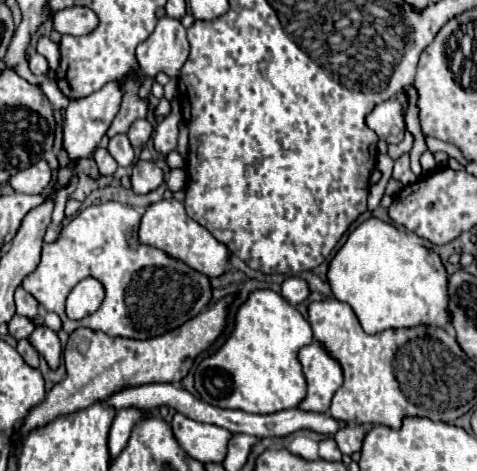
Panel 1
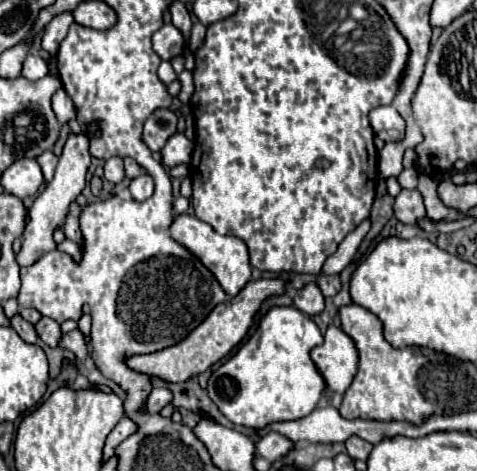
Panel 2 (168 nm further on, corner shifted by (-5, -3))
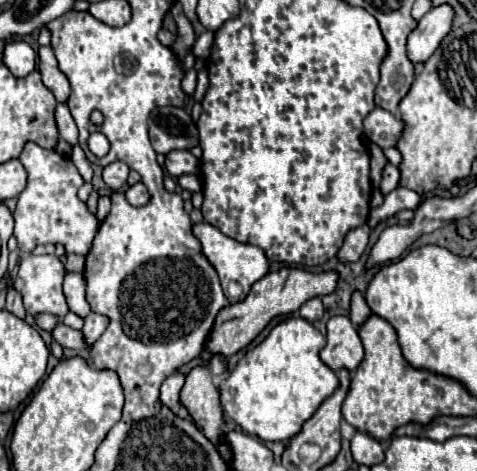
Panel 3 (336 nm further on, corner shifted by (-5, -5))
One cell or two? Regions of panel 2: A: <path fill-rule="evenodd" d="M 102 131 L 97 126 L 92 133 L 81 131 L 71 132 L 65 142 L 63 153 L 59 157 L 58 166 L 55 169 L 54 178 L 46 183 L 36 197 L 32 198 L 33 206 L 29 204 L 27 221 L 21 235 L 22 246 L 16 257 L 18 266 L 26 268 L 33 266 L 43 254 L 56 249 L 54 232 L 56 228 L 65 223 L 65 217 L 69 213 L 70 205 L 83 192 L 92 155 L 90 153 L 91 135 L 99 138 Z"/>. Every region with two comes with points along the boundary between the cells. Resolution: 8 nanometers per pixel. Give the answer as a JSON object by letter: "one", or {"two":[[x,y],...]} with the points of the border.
{"A":"one"}

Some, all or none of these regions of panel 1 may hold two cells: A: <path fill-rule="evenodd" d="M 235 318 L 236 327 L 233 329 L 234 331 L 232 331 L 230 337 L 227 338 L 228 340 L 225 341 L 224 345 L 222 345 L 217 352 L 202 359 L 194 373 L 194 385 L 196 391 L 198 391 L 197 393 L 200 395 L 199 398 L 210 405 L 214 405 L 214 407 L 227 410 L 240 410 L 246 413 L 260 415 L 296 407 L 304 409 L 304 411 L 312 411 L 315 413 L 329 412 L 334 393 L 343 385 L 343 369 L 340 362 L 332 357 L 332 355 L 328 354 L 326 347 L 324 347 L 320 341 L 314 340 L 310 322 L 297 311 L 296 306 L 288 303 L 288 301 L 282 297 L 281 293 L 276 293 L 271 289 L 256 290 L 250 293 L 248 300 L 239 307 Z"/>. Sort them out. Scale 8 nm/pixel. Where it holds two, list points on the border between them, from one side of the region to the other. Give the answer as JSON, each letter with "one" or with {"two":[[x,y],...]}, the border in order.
{"A":{"two":[[314,340],[306,344],[297,353],[306,382],[306,393],[299,406]]}}

